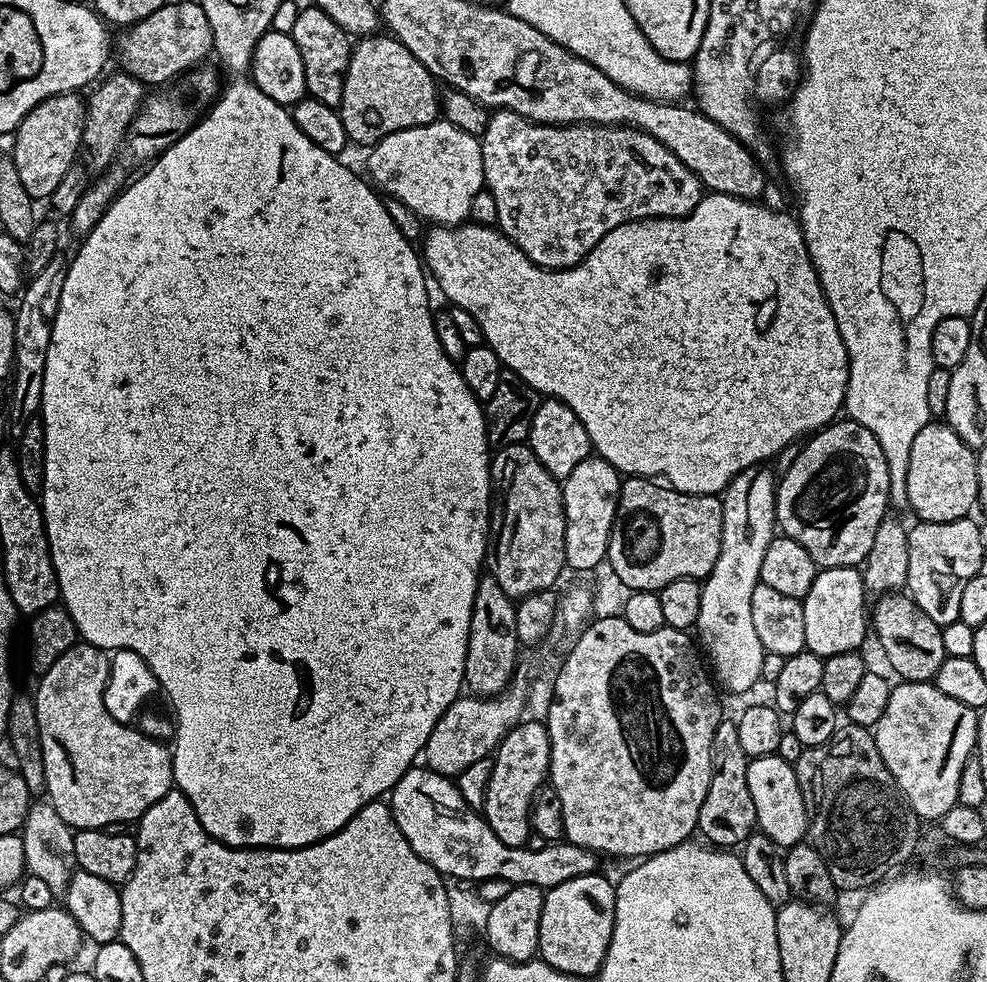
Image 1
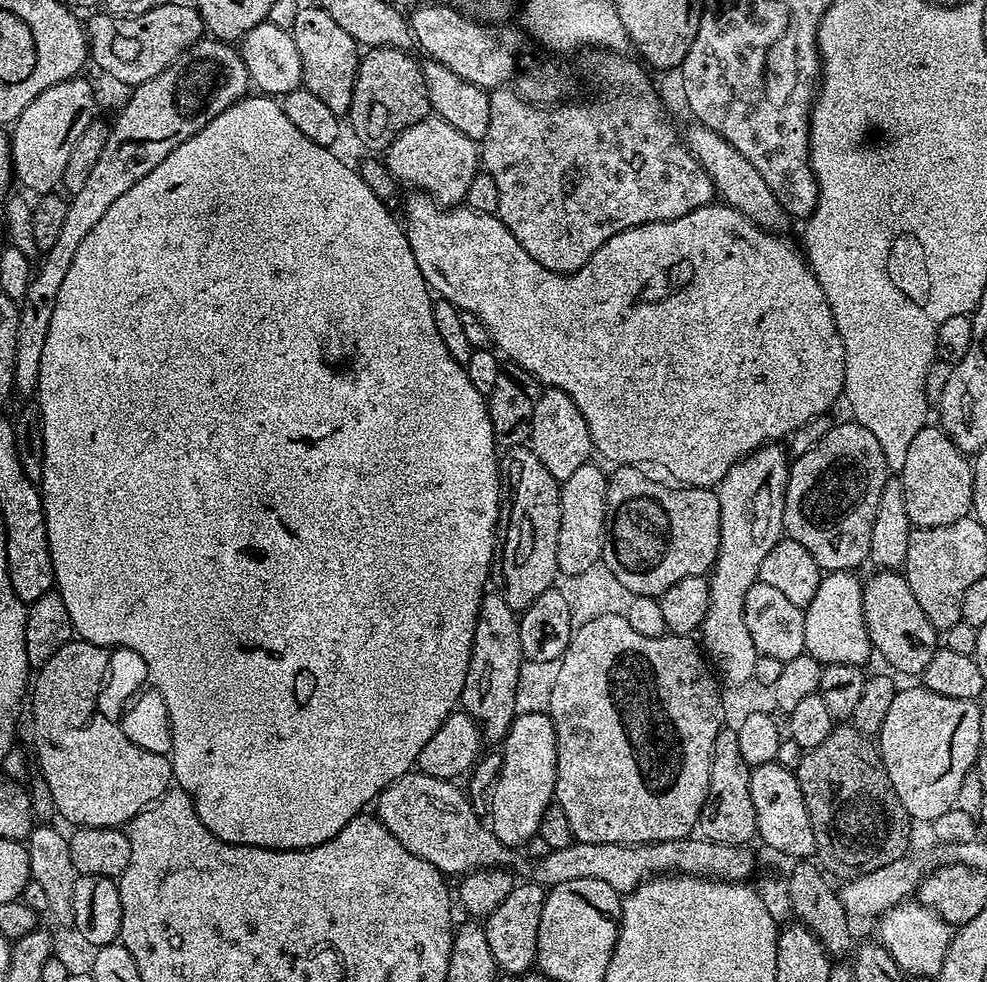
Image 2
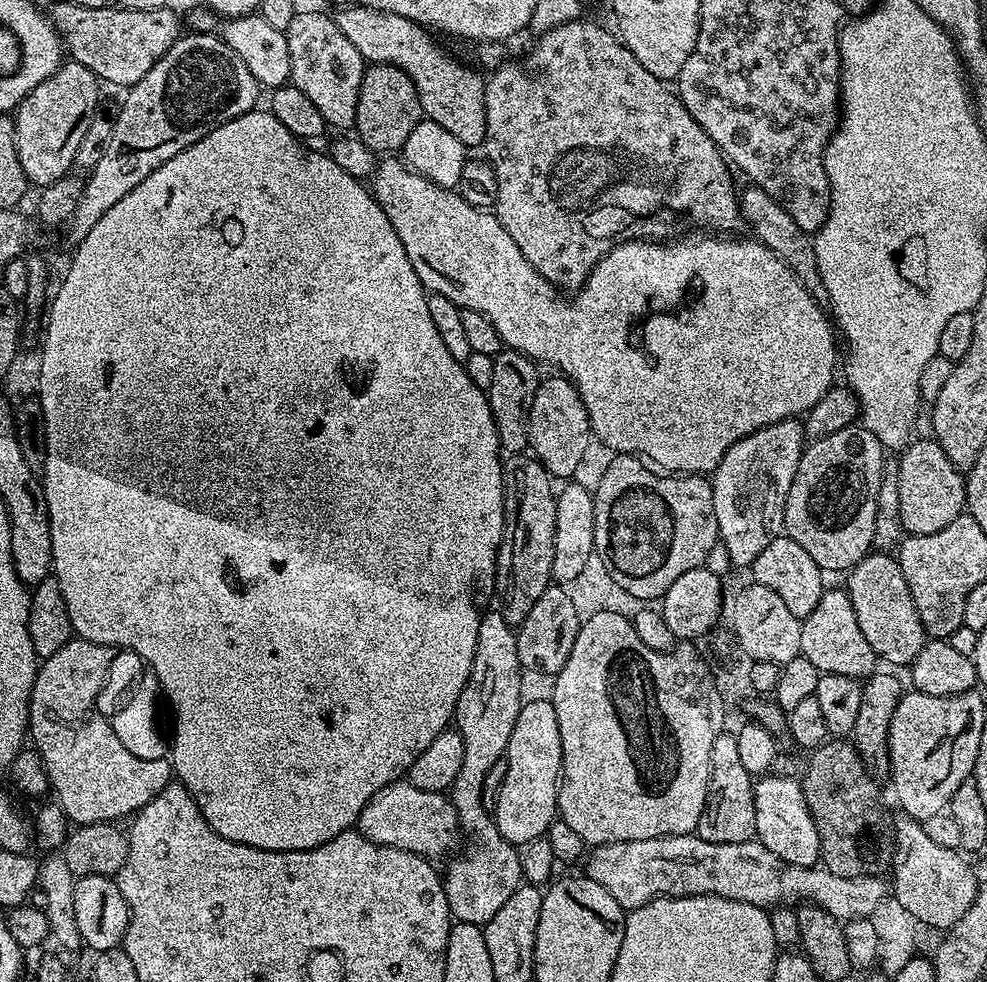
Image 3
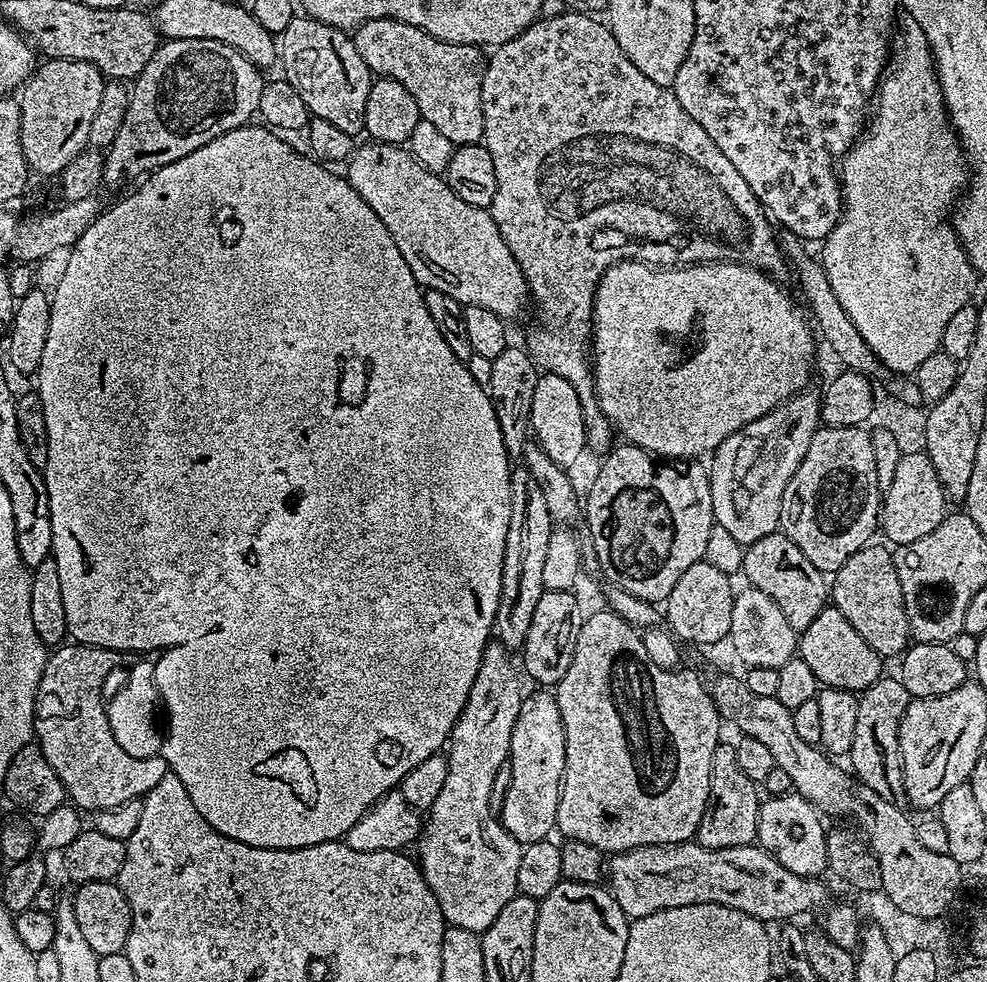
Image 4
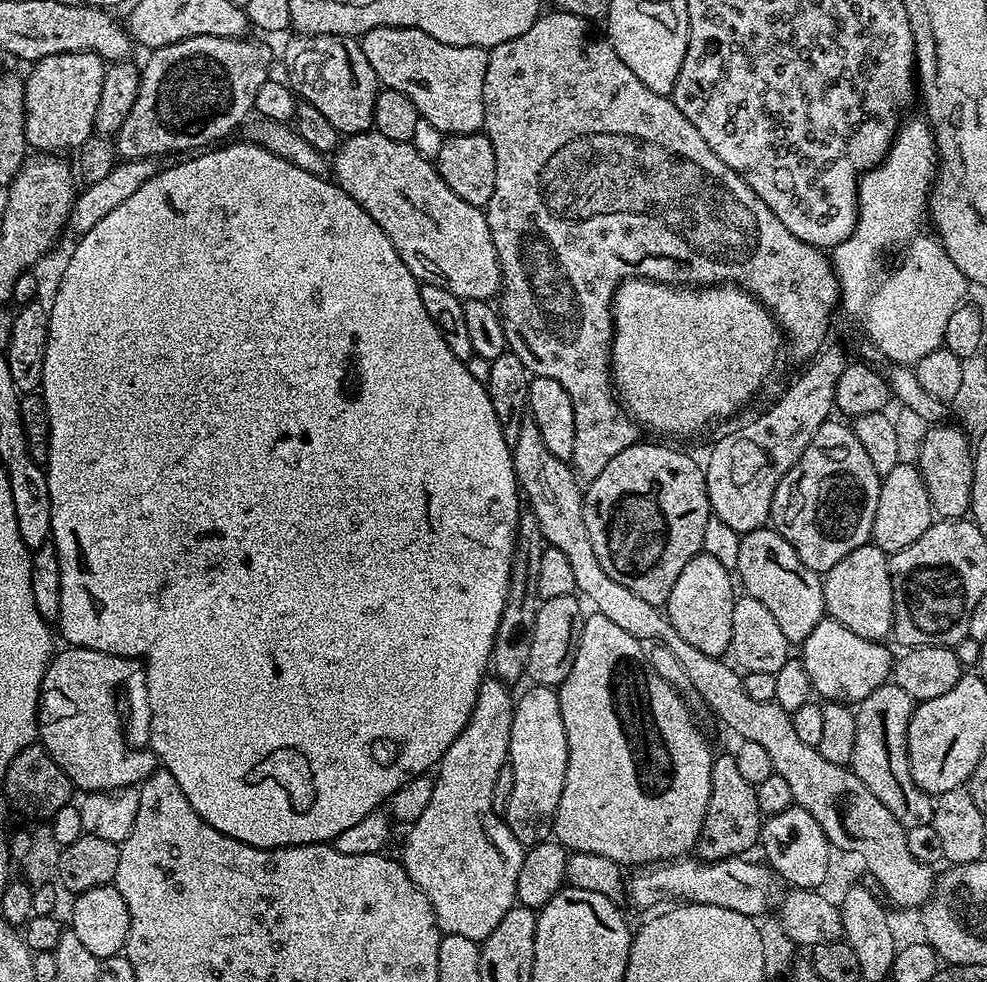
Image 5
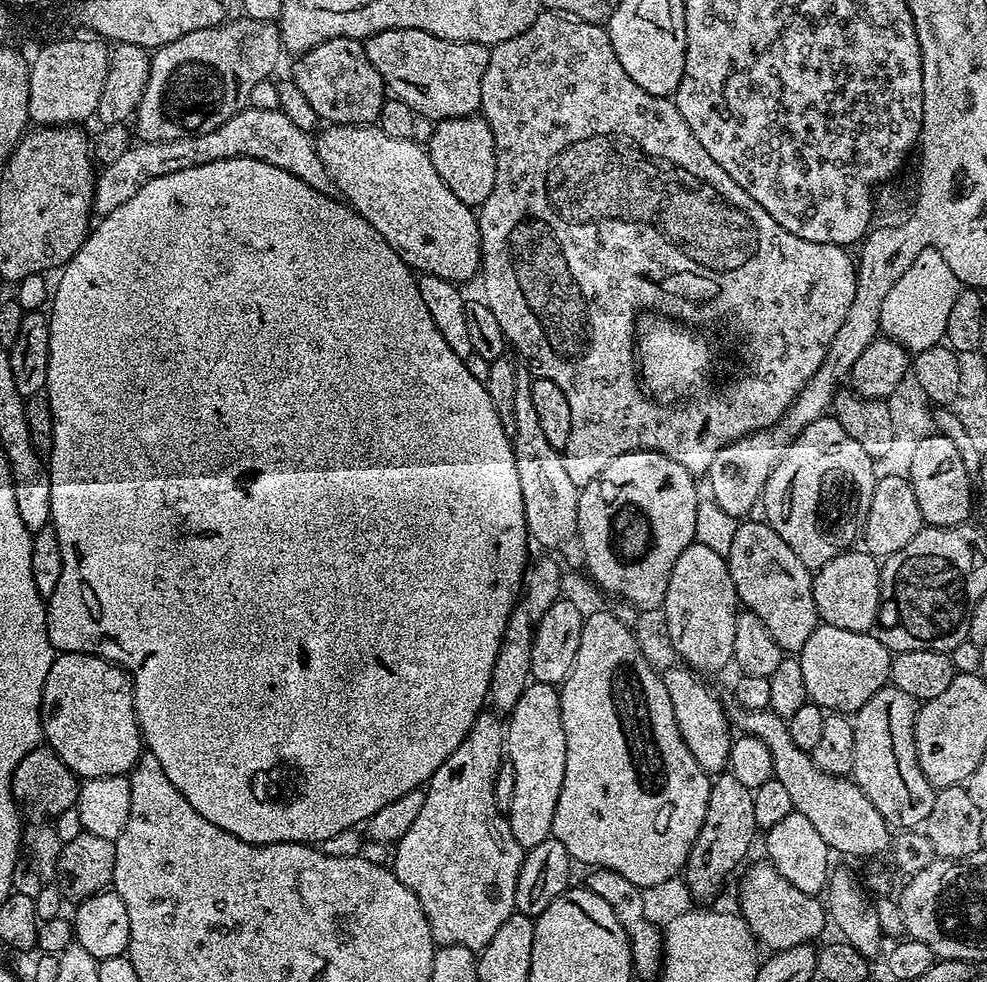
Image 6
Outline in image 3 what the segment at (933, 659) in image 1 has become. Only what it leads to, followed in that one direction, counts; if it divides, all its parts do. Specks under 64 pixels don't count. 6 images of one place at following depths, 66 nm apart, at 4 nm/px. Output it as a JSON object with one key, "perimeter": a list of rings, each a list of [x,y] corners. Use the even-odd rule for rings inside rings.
{"perimeter":[[[873,550],[851,568],[846,579],[846,591],[854,618],[858,618],[858,626],[877,657],[883,663],[885,660],[888,666],[911,665],[926,643],[926,633],[922,618],[918,618],[914,598],[910,598],[910,586],[906,586],[906,574],[902,574],[899,559],[887,551]]]}

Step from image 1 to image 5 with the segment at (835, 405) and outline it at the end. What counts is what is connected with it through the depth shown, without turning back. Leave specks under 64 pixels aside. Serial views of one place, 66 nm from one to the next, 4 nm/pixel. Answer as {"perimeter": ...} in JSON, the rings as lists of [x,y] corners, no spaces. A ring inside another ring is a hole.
{"perimeter":[[[369,130],[349,135],[334,152],[335,183],[339,184],[382,230],[394,246],[394,250],[406,262],[410,274],[425,284],[437,284],[461,300],[491,301],[502,287],[498,250],[494,250],[494,238],[490,238],[490,226],[484,212],[470,202],[462,202],[446,182],[436,173],[433,161],[428,160],[406,140],[386,138],[382,133]],[[633,278],[631,280],[625,280],[623,284],[619,285],[616,290],[616,296],[612,299],[612,382],[615,391],[618,393],[618,399],[626,409],[629,416],[640,425],[641,429],[647,430],[648,428],[652,432],[657,432],[657,437],[668,438],[664,436],[692,436],[695,432],[700,432],[703,430],[707,424],[712,424],[715,420],[724,420],[727,416],[732,416],[736,411],[739,410],[743,404],[748,404],[752,400],[752,395],[759,390],[764,384],[764,379],[771,374],[776,368],[776,359],[780,356],[780,344],[782,348],[782,333],[780,330],[780,325],[776,323],[775,318],[772,317],[771,312],[756,299],[755,296],[750,295],[748,292],[744,291],[743,288],[736,287],[735,284],[717,284],[715,286],[673,286],[671,284],[658,284],[655,280],[641,280],[639,278]]]}

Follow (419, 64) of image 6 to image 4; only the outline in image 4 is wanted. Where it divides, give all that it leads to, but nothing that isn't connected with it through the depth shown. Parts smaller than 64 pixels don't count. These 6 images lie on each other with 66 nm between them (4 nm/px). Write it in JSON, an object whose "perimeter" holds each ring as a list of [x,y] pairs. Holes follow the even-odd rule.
{"perimeter":[[[368,20],[351,33],[351,38],[368,69],[377,77],[402,82],[402,86],[406,86],[408,96],[414,98],[420,118],[432,123],[445,138],[450,138],[454,146],[479,144],[483,141],[482,78],[486,56],[485,53],[480,53],[483,51],[477,45],[442,42],[418,26],[410,26],[397,20]]]}

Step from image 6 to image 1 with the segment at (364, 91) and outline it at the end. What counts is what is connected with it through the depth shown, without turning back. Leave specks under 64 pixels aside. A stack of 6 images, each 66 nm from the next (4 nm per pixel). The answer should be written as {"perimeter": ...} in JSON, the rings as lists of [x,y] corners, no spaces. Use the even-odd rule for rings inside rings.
{"perimeter":[[[315,6],[301,7],[290,34],[302,54],[304,63],[304,81],[308,87],[307,95],[318,102],[339,109],[342,102],[342,86],[348,63],[352,57],[353,45],[347,32],[340,29],[325,12]]]}

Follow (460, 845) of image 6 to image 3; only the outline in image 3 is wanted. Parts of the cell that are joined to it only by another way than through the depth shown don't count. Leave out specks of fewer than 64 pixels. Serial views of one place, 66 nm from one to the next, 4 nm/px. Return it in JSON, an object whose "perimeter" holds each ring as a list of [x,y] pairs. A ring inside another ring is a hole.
{"perimeter":[[[499,610],[485,611],[478,626],[478,646],[474,650],[470,678],[458,698],[454,717],[455,731],[464,740],[464,753],[462,770],[458,770],[458,778],[454,778],[450,799],[459,815],[463,835],[468,835],[468,849],[447,861],[448,869],[443,869],[442,879],[448,909],[459,922],[488,924],[522,883],[517,845],[502,838],[483,800],[484,780],[491,767],[507,753],[514,722],[518,722],[522,703],[520,675],[522,669],[513,625],[502,618]]]}

